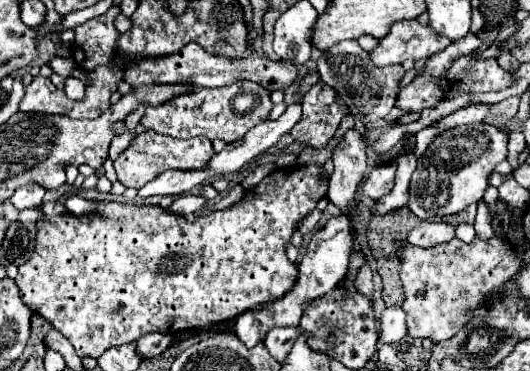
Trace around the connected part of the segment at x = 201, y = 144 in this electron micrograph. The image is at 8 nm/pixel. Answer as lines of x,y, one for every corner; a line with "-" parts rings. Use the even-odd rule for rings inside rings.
145,130
142,134
138,134
132,144
118,156
118,160
114,162
116,174
118,174
118,182
122,182
126,188
140,188
146,182
150,182
152,178
156,178
158,174
162,174
164,170
170,168
178,168
178,170
202,170
210,158
214,156
214,148
210,140
202,140
202,138
192,138
192,140
182,140
162,135
152,130

